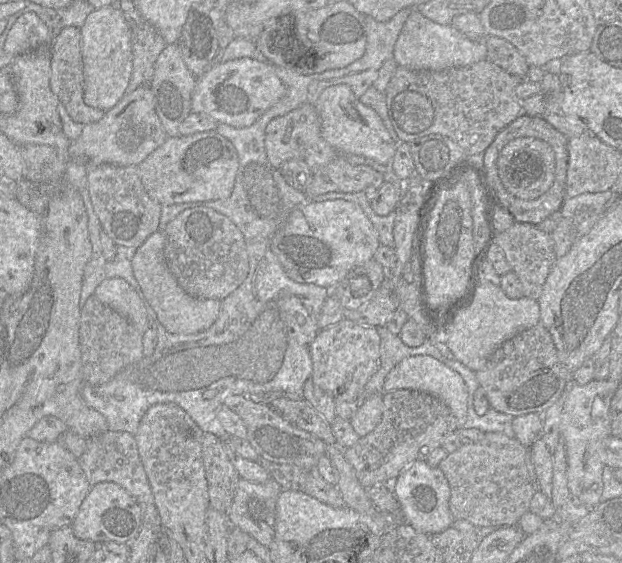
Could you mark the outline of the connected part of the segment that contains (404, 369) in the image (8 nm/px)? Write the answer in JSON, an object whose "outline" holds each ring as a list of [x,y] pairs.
{"outline":[[[415,355],[404,358],[387,374],[383,392],[399,389],[420,390],[440,398],[456,418],[458,429],[465,424],[468,413],[468,390],[463,377],[430,355]]]}

